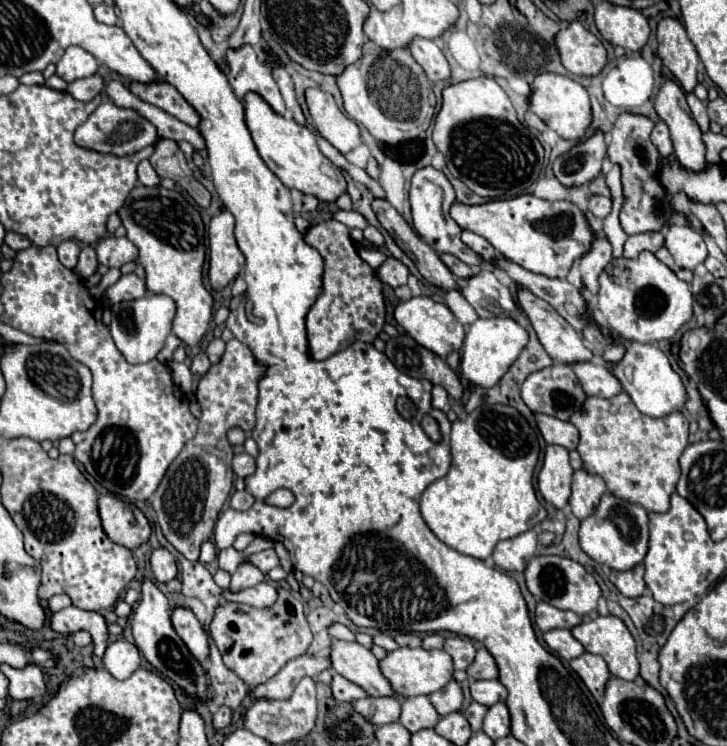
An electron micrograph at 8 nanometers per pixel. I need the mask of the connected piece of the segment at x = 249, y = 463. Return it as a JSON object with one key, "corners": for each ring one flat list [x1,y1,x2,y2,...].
{"corners":[[241,453,241,455,235,455,233,457,233,471,237,477,247,477,247,475,253,475,255,473,255,459,247,453]]}

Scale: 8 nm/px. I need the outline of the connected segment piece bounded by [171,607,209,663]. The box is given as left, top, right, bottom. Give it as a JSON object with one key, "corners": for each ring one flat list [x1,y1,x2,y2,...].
{"corners":[[175,607,171,613,171,623,177,635,193,653,193,657,203,663,209,655,209,643,207,643,207,633,203,625,197,621,197,617,193,615,193,611,187,607]]}

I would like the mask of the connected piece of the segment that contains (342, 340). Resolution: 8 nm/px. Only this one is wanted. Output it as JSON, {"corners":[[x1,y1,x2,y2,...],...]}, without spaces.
{"corners":[[323,221,309,227,303,235,303,241,319,251,325,265,323,289,305,319,309,357,313,361,323,361,337,351,347,349,355,341,373,343,385,325,381,281,375,277,375,271,359,257,349,237,349,229,337,221]]}

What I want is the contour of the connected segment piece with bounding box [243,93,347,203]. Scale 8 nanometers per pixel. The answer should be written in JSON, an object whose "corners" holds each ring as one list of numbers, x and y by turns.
{"corners":[[247,93,243,97,245,105,245,119,255,141,255,147,265,161,265,165,281,179,281,183,289,189,297,189,303,195,315,195,319,201,333,203,339,195,347,191,347,181,337,165,333,165,317,147,315,137,303,125,297,125,293,119,285,119,257,95]]}

